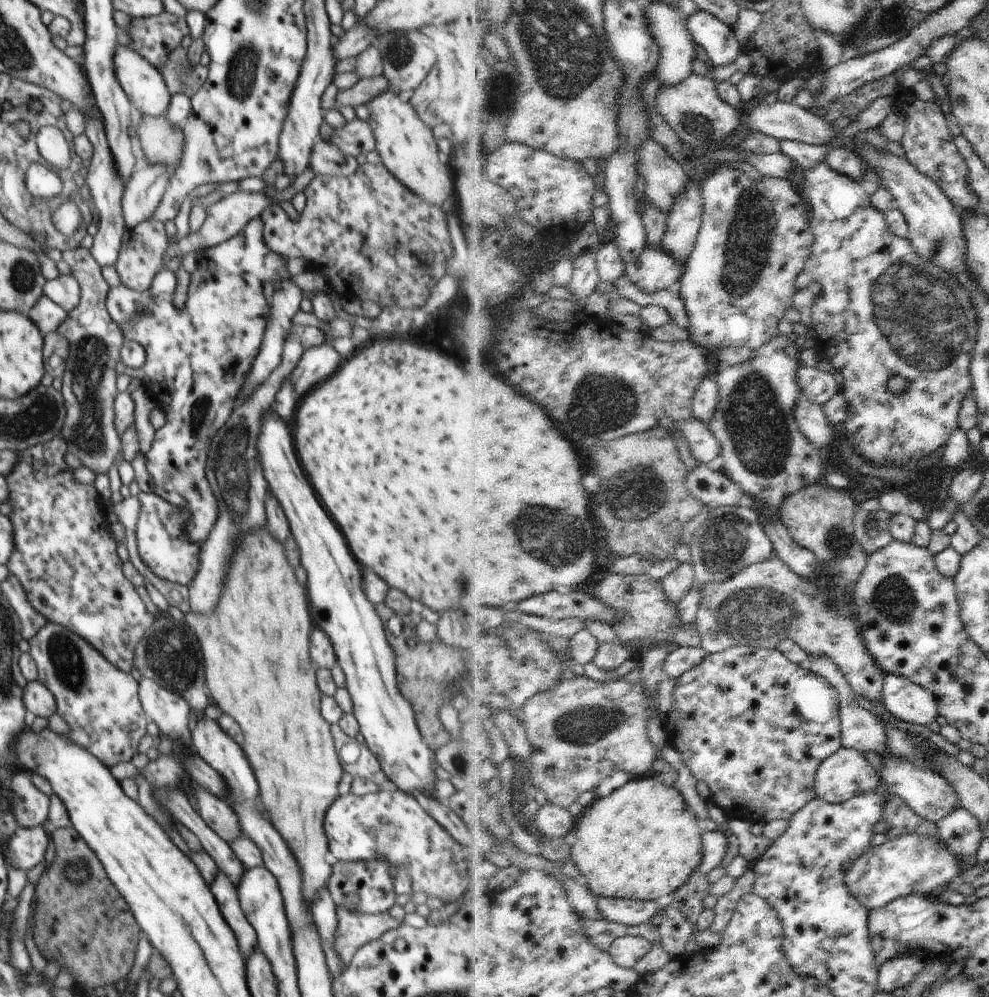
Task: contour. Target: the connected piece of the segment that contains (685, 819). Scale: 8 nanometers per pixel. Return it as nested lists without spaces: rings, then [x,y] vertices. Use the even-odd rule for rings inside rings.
[[[650,774],[645,777],[638,777],[632,780],[629,784],[626,784],[623,788],[616,790],[614,794],[606,798],[599,798],[593,806],[584,809],[580,817],[577,826],[575,827],[577,840],[574,844],[573,858],[574,863],[579,869],[583,882],[589,884],[590,890],[594,892],[594,895],[598,898],[622,898],[624,900],[632,899],[636,901],[661,901],[663,899],[673,896],[688,880],[692,877],[692,874],[702,865],[704,860],[704,835],[702,835],[702,828],[700,828],[700,822],[696,818],[696,814],[690,810],[690,804],[686,802],[684,794],[677,786],[666,786],[658,774]]]

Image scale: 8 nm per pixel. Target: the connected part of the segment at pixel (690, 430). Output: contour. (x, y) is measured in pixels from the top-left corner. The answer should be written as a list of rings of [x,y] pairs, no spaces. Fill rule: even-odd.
[[[695,415],[686,422],[678,422],[674,430],[678,430],[684,436],[693,456],[699,462],[712,462],[714,458],[722,455],[723,446],[720,439],[711,430],[709,424],[704,423]]]

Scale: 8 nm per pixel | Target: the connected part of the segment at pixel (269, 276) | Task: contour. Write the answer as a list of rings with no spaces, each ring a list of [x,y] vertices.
[[[252,218],[238,234],[232,236],[226,242],[222,242],[213,248],[205,249],[202,253],[202,258],[198,262],[198,268],[190,274],[190,287],[188,288],[188,298],[186,298],[186,304],[178,310],[176,306],[172,304],[172,295],[175,292],[175,287],[177,286],[177,280],[174,272],[169,271],[168,269],[163,269],[156,274],[154,281],[152,282],[151,288],[144,291],[136,291],[127,288],[126,286],[118,286],[117,288],[109,288],[109,294],[107,295],[106,308],[112,322],[120,326],[124,338],[131,340],[132,342],[138,342],[140,346],[146,351],[146,362],[144,366],[140,369],[132,369],[123,364],[122,361],[119,361],[116,364],[117,375],[128,375],[133,379],[137,379],[143,384],[146,392],[155,400],[158,401],[158,408],[160,408],[165,414],[166,424],[156,430],[156,436],[154,436],[154,442],[150,444],[150,450],[144,454],[145,464],[148,473],[151,475],[155,490],[154,494],[160,496],[162,500],[170,502],[172,506],[178,506],[182,510],[188,510],[190,514],[190,520],[186,522],[186,538],[194,544],[198,542],[205,542],[206,538],[210,535],[210,530],[215,528],[218,524],[217,519],[222,514],[216,514],[218,512],[218,506],[216,506],[216,498],[209,486],[207,477],[205,476],[205,470],[208,468],[208,459],[207,455],[210,454],[210,444],[212,443],[212,438],[219,433],[222,429],[222,426],[225,426],[228,422],[228,418],[232,415],[235,401],[237,400],[238,390],[244,386],[246,382],[246,374],[250,372],[252,368],[252,362],[254,358],[258,356],[258,350],[260,349],[260,344],[262,344],[262,338],[264,338],[264,330],[266,330],[266,316],[270,312],[270,306],[268,305],[268,300],[264,296],[264,288],[262,284],[264,281],[272,282],[273,279],[282,278],[282,277],[291,277],[287,270],[287,260],[282,257],[280,254],[274,253],[272,250],[269,250],[268,246],[264,243],[263,240],[263,226],[262,220],[259,218]]]

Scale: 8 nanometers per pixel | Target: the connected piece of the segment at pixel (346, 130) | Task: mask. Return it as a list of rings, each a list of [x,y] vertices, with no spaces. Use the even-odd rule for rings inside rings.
[[[358,118],[346,122],[346,126],[342,126],[342,128],[334,128],[328,142],[332,146],[336,146],[342,154],[352,157],[367,155],[368,152],[375,150],[376,145],[372,128],[366,121]]]

